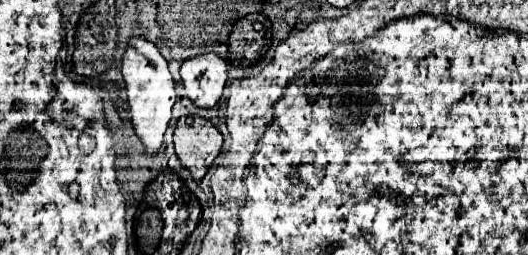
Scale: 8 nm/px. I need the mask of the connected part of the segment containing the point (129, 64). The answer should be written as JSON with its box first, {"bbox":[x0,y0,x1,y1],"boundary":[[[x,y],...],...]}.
{"bbox":[121,37,177,153],"boundary":[[[131,37],[125,45],[125,53],[121,59],[123,69],[123,81],[127,87],[127,99],[131,109],[131,121],[135,127],[135,133],[147,147],[147,153],[157,153],[163,143],[165,129],[171,119],[171,107],[177,99],[175,93],[175,81],[169,71],[167,59],[161,55],[159,47],[145,37]]]}

